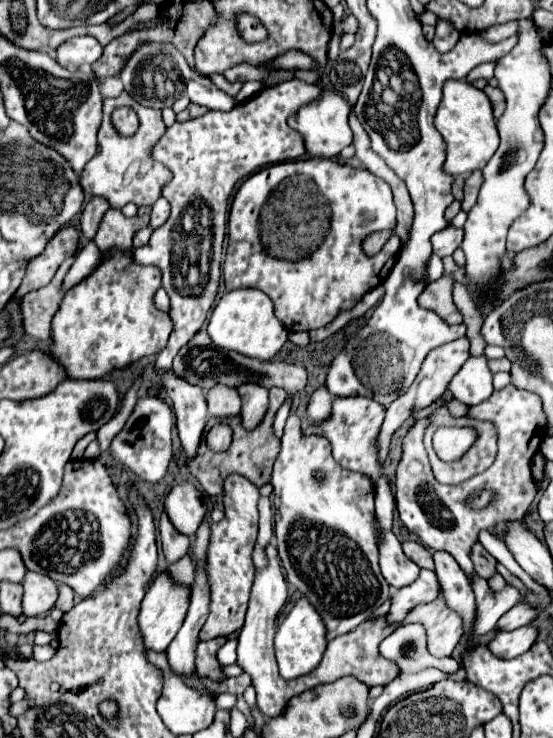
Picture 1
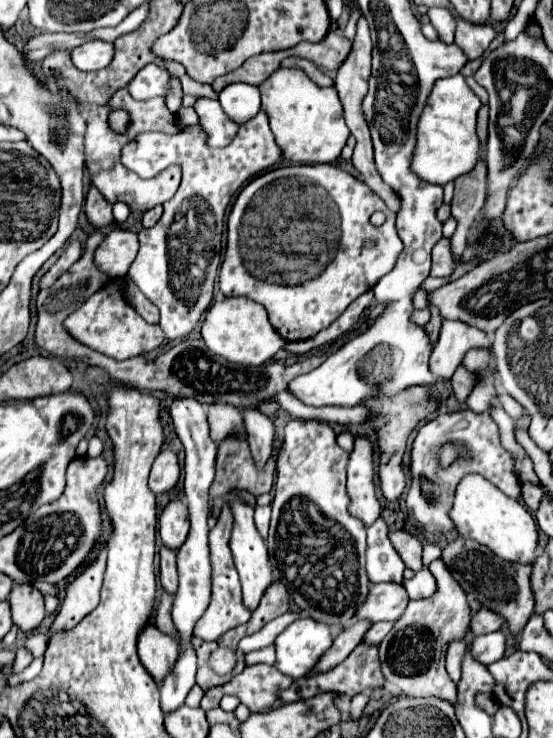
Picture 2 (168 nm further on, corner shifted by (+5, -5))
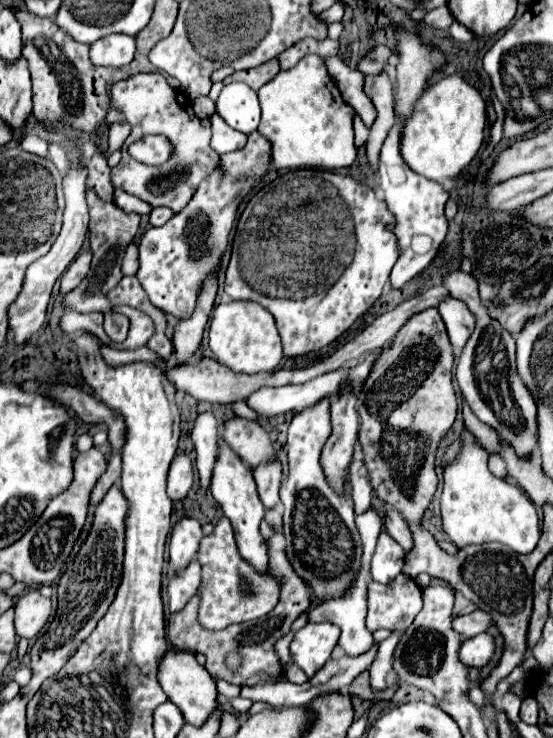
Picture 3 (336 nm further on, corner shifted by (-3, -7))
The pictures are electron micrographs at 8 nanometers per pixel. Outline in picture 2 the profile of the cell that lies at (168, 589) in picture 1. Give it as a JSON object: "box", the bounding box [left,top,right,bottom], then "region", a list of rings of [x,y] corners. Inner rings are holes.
{"box":[138,625,178,683],"region":[[[148,625],[142,629],[138,639],[138,655],[144,669],[156,683],[162,683],[178,657],[178,645],[172,637],[164,635],[158,627]]]}

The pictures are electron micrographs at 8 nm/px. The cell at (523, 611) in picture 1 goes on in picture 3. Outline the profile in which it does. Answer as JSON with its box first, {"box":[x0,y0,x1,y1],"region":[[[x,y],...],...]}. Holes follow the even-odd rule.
{"box":[454,609,492,637],"region":[[[476,609],[474,613],[470,615],[464,615],[464,617],[456,617],[454,619],[454,627],[456,631],[460,631],[460,635],[464,637],[474,637],[474,635],[480,635],[484,631],[488,631],[488,627],[492,625],[492,617],[486,615],[484,611]]]}

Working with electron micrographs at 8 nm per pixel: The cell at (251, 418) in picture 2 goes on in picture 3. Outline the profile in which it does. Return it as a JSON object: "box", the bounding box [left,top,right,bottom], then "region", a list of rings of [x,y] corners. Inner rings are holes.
{"box":[254,459,282,507],"region":[[[280,459],[258,465],[256,471],[254,471],[254,479],[256,479],[258,493],[260,493],[260,499],[262,499],[264,507],[276,507],[278,501],[280,501],[278,489],[280,489],[280,481],[282,481]]]}

